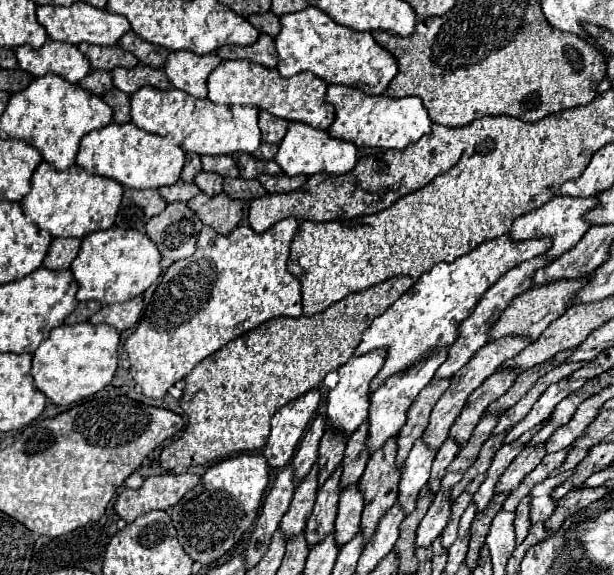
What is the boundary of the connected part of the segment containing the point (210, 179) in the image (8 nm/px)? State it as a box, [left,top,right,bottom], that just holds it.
[195,171,223,197]

